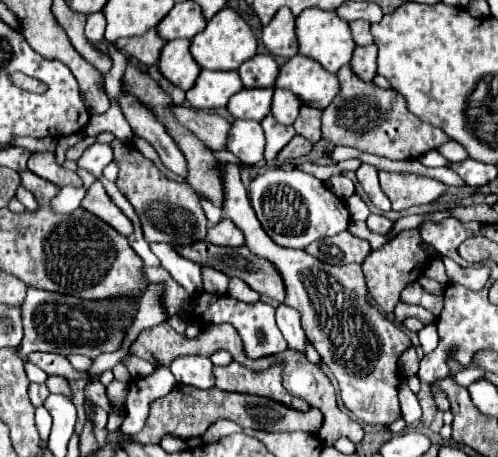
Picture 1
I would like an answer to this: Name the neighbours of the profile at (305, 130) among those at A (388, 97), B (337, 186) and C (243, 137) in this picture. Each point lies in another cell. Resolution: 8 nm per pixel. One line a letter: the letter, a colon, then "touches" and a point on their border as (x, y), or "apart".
A: touches (320, 123)
B: apart
C: apart

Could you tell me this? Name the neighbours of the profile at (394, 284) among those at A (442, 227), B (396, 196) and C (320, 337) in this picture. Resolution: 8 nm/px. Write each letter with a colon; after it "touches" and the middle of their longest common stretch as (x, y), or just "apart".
A: touches (420, 236)
B: apart
C: touches (364, 276)

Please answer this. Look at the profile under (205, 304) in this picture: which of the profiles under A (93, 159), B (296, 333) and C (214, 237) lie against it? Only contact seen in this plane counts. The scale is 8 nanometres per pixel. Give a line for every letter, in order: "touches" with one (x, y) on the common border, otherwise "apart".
A: apart
B: touches (279, 329)
C: apart

